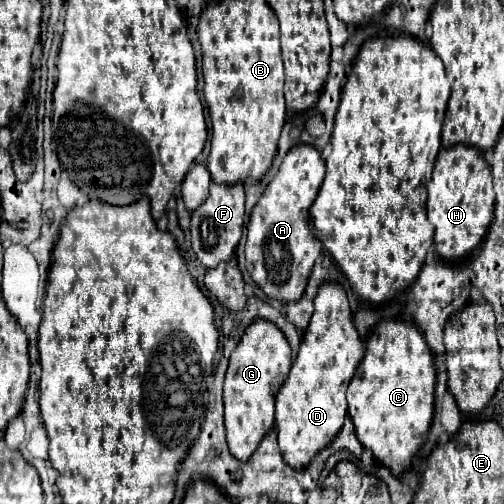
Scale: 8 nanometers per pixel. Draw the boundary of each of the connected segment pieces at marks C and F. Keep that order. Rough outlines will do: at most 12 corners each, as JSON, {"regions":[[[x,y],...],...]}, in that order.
{"regions":[[[384,320],[348,386],[356,438],[394,476],[426,440],[434,356]],[[212,184],[192,214],[192,250],[206,268],[232,260],[244,186]]]}

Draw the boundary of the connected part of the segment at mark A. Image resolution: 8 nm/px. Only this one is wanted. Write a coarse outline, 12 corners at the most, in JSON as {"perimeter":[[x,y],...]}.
{"perimeter":[[298,144],[252,210],[246,268],[298,302],[322,244],[308,208],[326,164]]}

